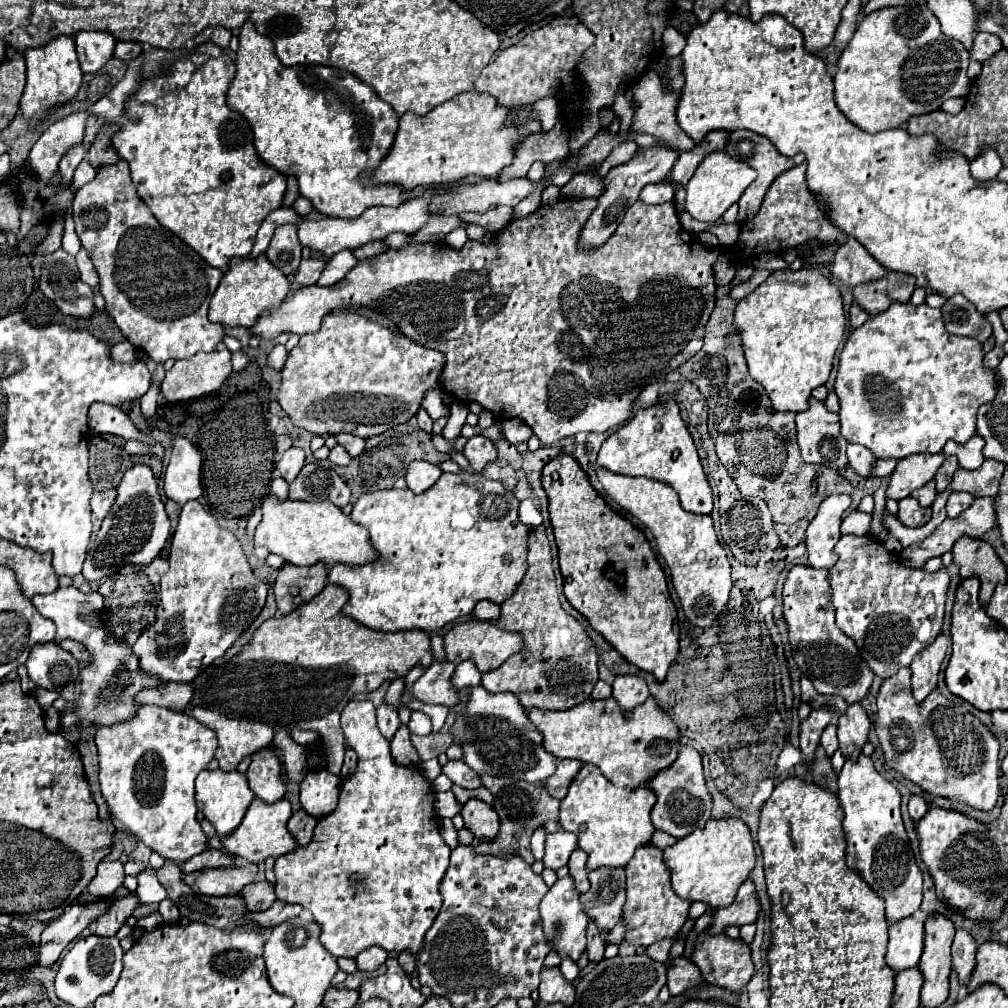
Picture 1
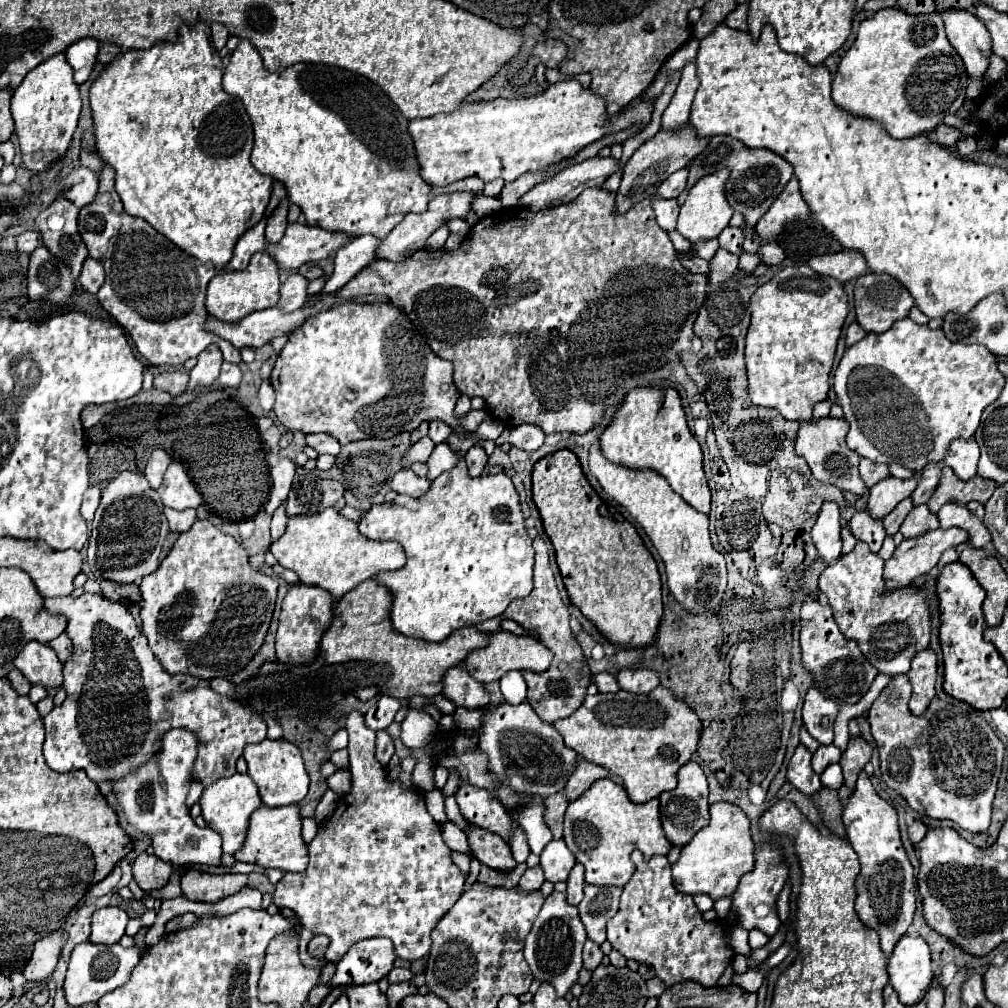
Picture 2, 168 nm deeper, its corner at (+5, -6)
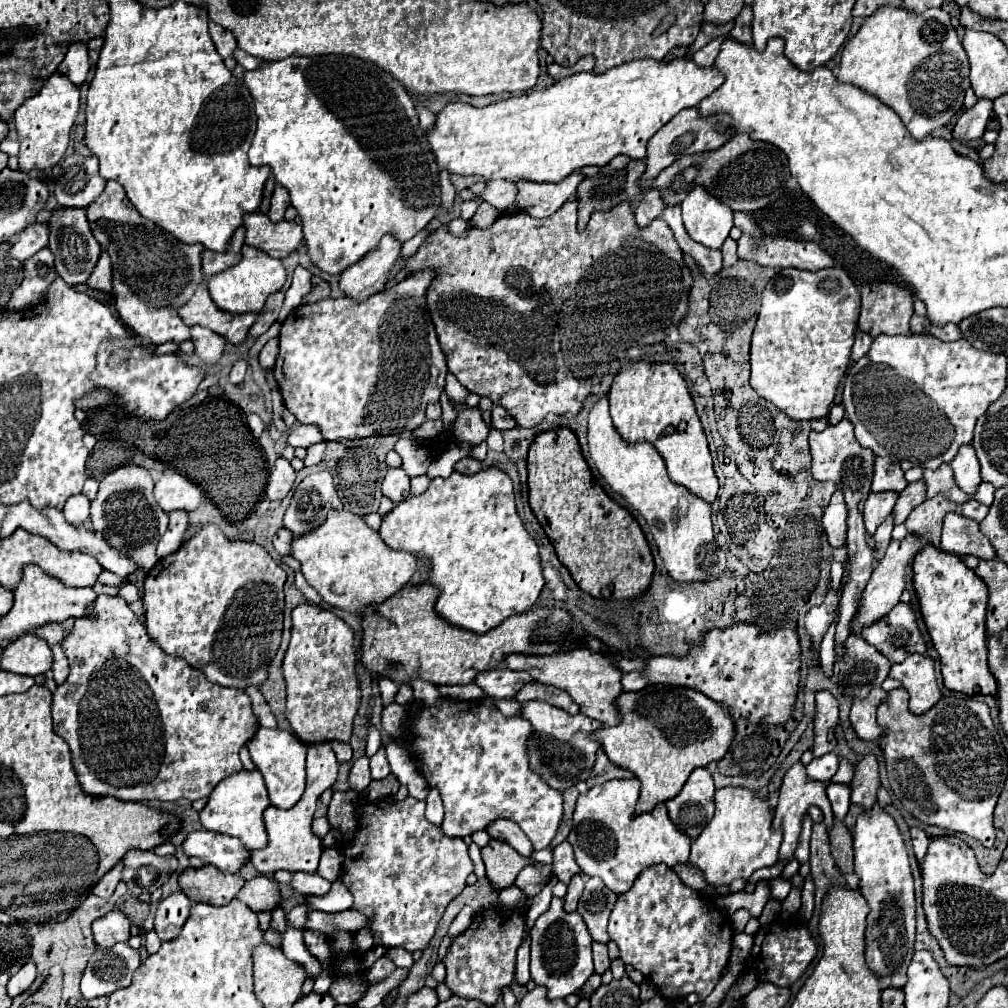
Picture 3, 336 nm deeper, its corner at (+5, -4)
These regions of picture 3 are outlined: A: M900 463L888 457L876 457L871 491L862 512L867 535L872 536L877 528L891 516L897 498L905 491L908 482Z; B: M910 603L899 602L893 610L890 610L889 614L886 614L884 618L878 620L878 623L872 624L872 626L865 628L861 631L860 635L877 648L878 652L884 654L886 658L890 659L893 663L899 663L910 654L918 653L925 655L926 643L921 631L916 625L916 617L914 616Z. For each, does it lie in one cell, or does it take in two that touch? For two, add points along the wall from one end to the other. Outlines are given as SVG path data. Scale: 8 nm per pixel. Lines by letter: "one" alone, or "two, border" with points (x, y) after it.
A: two, border (870, 491), (884, 492), (888, 490), (895, 491), (898, 494)
B: one

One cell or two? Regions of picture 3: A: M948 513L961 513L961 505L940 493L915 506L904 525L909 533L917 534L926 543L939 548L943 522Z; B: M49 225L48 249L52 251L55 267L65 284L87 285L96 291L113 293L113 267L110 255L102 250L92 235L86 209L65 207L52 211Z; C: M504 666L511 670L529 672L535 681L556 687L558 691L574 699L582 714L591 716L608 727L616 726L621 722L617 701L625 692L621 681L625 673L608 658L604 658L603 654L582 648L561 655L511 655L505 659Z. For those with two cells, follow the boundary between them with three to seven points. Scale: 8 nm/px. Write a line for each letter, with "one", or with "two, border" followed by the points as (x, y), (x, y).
A: one
B: two, border (103, 251), (99, 255), (95, 267), (86, 281), (87, 284)
C: one

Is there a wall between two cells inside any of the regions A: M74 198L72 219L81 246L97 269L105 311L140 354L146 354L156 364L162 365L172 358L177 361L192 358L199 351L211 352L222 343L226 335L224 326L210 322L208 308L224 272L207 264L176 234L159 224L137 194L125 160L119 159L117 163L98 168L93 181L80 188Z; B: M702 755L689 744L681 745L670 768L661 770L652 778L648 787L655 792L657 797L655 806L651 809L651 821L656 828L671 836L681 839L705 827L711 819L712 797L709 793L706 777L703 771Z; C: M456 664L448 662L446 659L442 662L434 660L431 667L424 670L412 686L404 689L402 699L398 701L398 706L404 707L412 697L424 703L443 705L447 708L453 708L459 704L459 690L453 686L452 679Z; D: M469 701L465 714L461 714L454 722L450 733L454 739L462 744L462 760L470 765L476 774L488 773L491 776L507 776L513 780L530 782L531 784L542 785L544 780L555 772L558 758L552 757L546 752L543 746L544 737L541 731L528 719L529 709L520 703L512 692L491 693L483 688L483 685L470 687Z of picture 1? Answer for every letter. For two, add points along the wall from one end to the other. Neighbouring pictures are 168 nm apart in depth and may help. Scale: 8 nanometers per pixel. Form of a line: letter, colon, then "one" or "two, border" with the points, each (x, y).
A: one
B: one
C: one
D: one

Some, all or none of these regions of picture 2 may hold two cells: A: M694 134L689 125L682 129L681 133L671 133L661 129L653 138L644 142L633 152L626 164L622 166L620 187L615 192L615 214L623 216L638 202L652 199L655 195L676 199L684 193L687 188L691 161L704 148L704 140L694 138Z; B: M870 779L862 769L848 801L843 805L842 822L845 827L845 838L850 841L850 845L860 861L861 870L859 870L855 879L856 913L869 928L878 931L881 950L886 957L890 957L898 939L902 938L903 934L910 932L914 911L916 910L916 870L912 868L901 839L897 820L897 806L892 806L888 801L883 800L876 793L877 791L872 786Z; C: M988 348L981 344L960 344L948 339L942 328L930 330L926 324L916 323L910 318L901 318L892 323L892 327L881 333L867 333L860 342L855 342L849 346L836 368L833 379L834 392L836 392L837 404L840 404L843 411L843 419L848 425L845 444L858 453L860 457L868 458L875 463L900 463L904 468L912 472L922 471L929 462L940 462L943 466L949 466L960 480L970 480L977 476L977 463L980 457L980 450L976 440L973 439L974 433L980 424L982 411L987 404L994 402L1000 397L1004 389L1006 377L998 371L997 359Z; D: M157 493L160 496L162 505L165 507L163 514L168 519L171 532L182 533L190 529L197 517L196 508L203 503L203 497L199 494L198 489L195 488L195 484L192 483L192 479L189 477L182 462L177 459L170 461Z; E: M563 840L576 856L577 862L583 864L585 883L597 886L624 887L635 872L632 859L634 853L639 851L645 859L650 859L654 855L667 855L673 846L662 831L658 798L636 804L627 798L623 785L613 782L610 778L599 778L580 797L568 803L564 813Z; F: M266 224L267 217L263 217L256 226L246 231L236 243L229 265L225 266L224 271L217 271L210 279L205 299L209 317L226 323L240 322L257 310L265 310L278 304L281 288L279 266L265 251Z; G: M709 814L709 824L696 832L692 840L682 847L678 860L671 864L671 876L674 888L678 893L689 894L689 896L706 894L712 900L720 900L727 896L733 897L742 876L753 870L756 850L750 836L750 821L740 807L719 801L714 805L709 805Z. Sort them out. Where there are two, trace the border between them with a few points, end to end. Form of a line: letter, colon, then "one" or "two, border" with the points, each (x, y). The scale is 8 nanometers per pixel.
A: two, border (690, 163), (674, 171), (655, 190), (655, 194)
B: one
C: two, border (972, 438), (953, 439), (946, 447), (942, 458), (943, 462)
D: two, border (165, 507), (169, 506), (176, 510), (195, 509)
E: one
F: two, border (264, 251), (257, 251), (250, 258), (246, 267), (238, 270), (224, 271)
G: one

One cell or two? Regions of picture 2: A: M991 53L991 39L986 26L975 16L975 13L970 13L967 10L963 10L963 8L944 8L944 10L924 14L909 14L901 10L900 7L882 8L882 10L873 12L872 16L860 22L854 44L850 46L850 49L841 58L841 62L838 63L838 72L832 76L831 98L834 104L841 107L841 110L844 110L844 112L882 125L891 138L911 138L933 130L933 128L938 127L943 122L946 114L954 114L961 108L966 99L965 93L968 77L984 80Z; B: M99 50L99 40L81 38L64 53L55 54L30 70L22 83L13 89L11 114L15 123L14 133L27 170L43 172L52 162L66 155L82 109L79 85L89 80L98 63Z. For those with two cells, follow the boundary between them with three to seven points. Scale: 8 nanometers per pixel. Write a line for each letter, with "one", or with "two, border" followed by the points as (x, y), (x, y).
A: two, border (938, 11), (949, 44), (956, 52), (965, 72), (969, 76)
B: two, border (63, 53), (72, 69), (73, 80), (78, 85)

